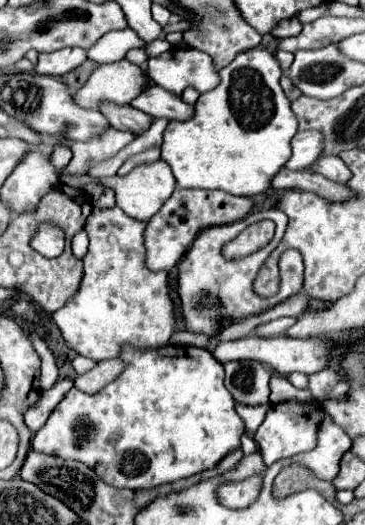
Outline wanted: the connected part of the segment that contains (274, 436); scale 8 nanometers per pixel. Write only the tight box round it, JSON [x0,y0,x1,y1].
[255,401,321,465]

